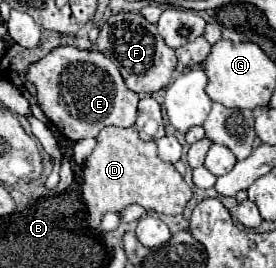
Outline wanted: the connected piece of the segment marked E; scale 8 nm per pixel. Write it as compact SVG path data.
M57 46L27 68L27 80L37 88L39 108L69 140L95 138L105 126L129 128L135 124L139 94L131 92L119 68L97 50Z

